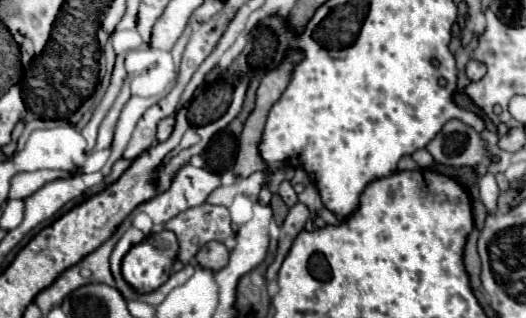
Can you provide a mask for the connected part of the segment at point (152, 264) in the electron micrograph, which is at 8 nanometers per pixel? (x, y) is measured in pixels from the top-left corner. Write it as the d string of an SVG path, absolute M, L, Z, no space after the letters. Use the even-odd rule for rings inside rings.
M169 230L147 236L143 242L135 244L123 258L121 272L125 282L137 294L157 290L171 274L177 250L177 238Z

